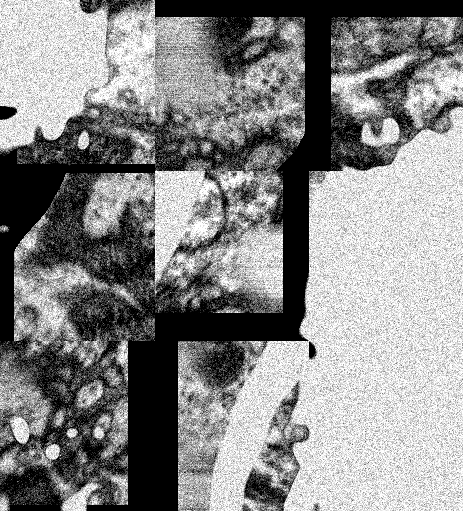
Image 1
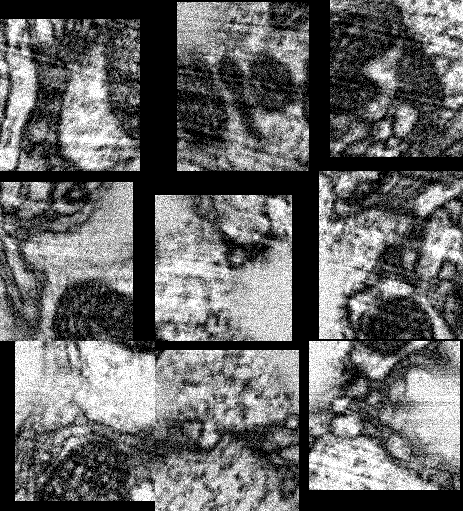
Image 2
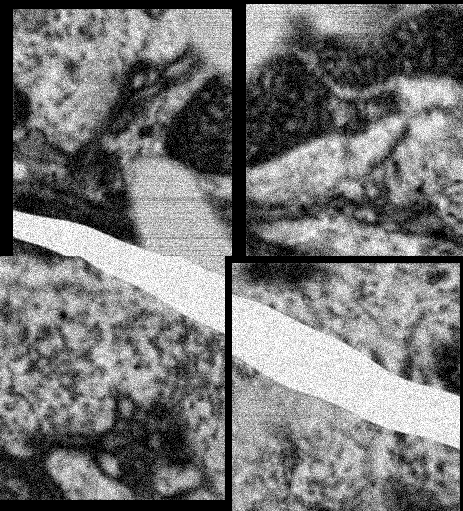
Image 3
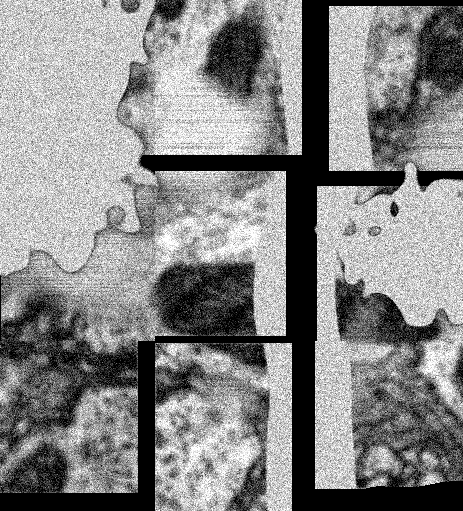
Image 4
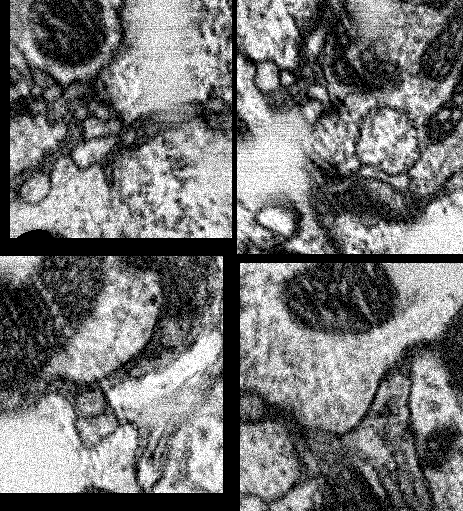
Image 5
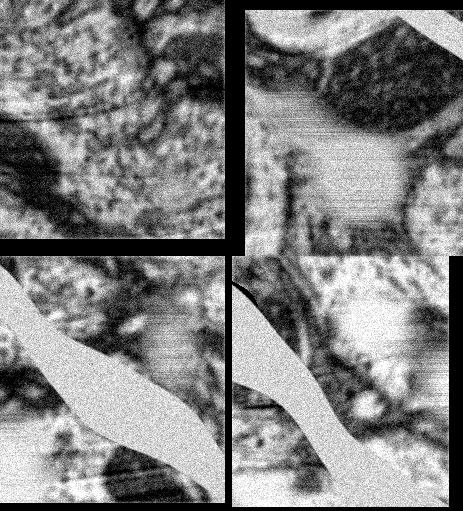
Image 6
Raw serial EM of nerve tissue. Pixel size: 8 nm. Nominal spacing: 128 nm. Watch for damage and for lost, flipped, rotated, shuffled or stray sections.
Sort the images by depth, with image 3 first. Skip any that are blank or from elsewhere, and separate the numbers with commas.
3, 6, 4, 1, 5, 2

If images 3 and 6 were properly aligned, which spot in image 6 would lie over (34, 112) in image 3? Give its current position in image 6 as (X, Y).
(99, 447)

